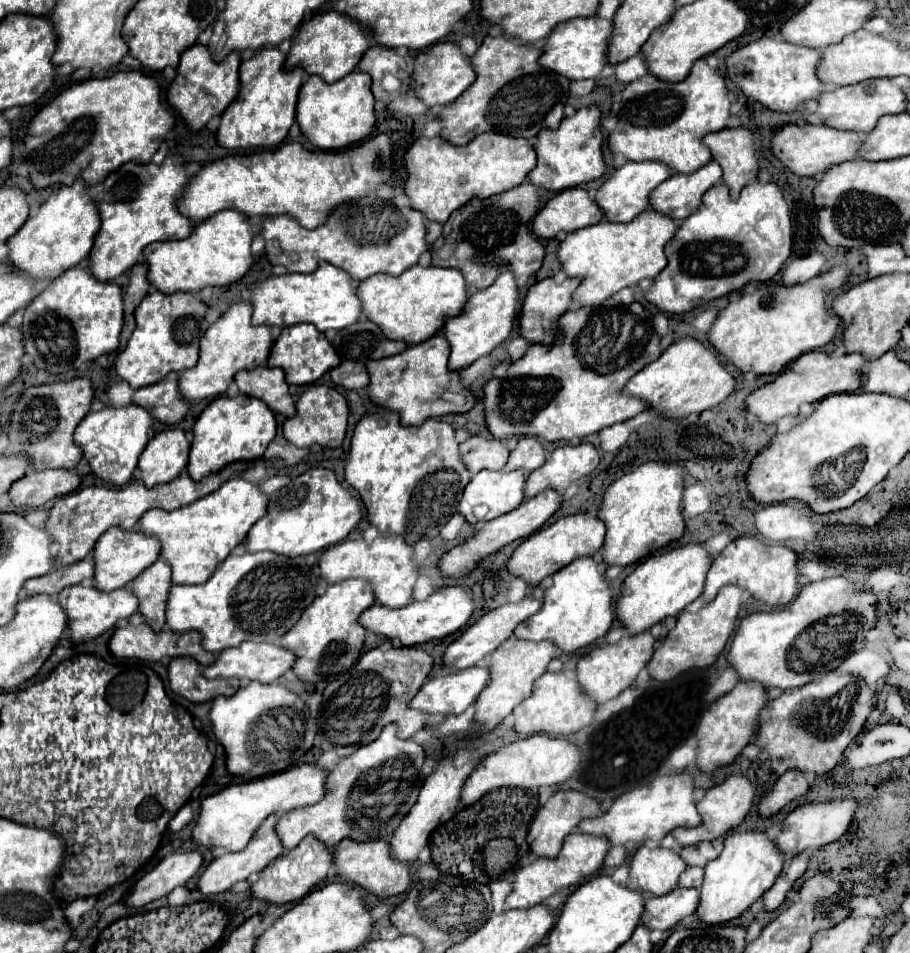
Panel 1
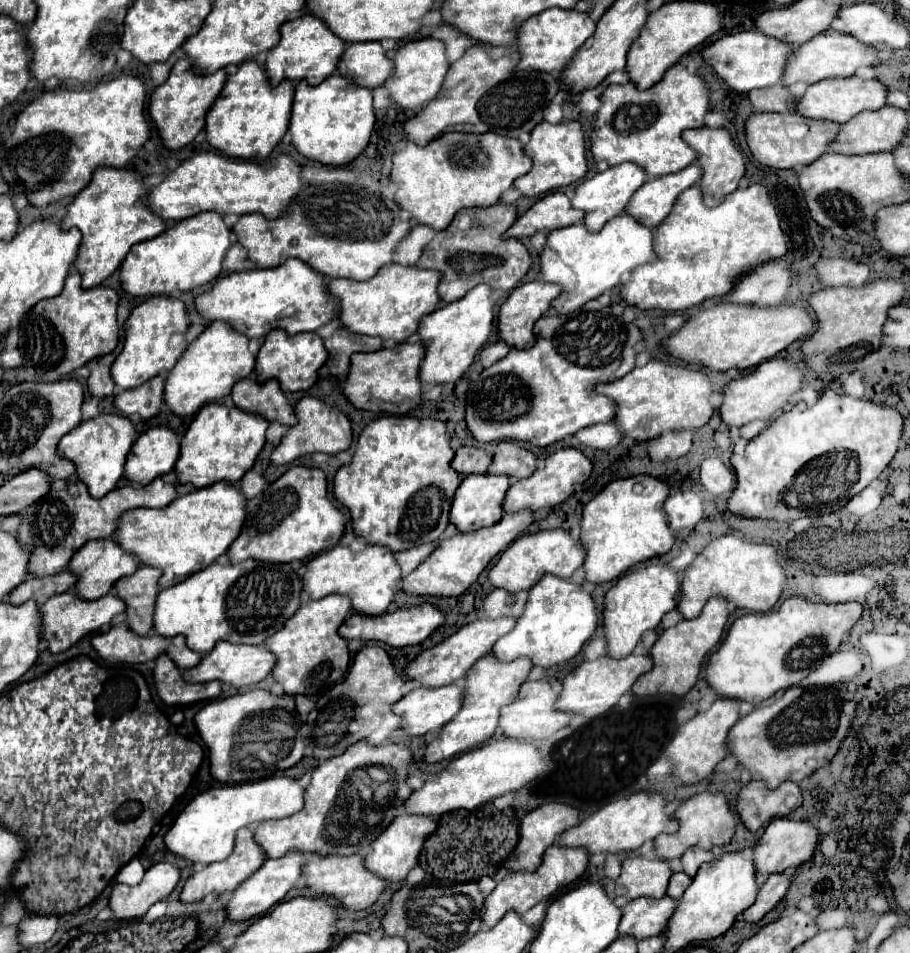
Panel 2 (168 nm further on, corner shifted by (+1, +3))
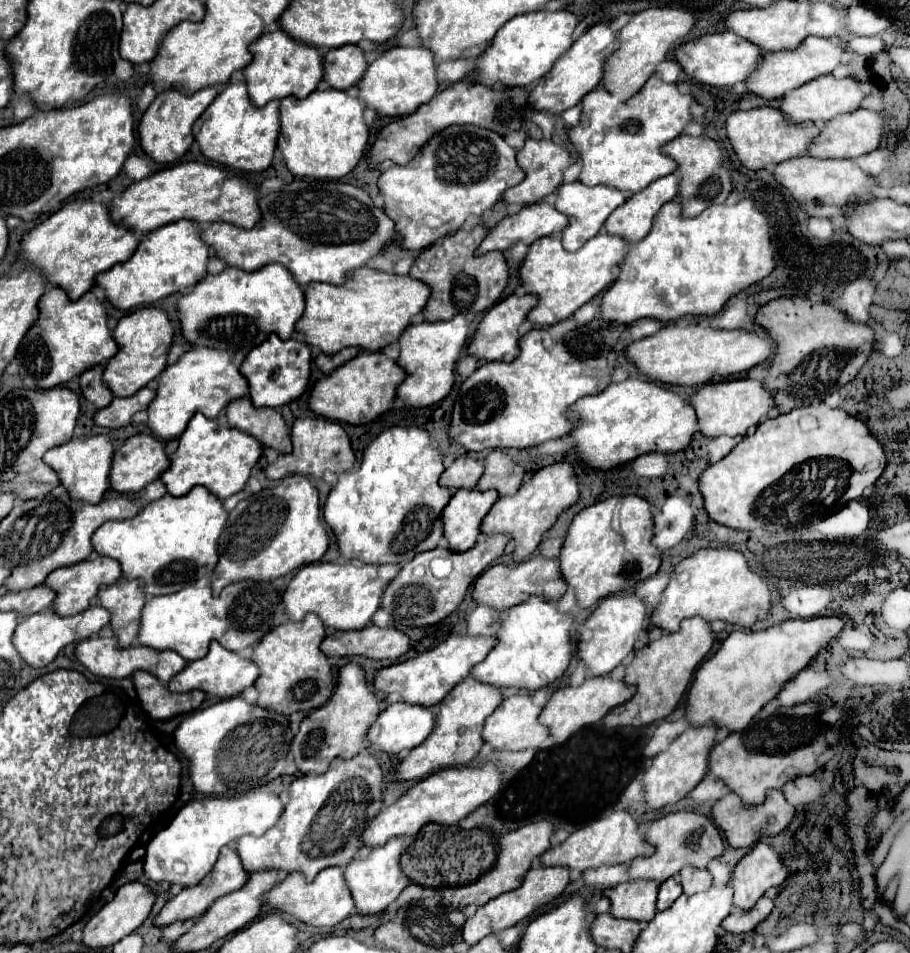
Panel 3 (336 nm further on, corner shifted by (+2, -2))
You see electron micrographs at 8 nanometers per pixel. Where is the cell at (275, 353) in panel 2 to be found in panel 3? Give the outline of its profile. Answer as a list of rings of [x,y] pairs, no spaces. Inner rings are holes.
[[[273,334],[261,346],[253,348],[239,368],[249,384],[249,398],[253,400],[253,406],[279,408],[293,402],[307,390],[311,374],[311,348],[305,342],[281,340]]]

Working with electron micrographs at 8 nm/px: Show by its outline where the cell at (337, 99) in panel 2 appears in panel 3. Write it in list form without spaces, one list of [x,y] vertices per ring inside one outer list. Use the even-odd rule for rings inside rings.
[[[317,88],[307,98],[281,100],[281,134],[277,148],[291,174],[315,178],[343,178],[361,160],[369,132],[363,120],[363,102],[335,88]]]

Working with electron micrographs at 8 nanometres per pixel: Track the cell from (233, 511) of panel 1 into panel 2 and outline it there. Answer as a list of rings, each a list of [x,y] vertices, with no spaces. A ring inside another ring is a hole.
[[[220,481],[206,489],[182,495],[164,509],[126,511],[118,523],[118,543],[122,543],[126,551],[134,551],[142,563],[160,567],[164,571],[160,587],[166,589],[212,565],[226,553],[244,527],[246,503],[248,499],[234,483]]]

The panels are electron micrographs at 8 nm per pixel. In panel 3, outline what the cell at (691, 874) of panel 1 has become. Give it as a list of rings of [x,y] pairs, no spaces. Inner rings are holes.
[[[669,878],[665,880],[661,886],[659,886],[659,896],[657,896],[657,910],[667,910],[679,896],[681,896],[681,886],[677,884],[675,878]]]

